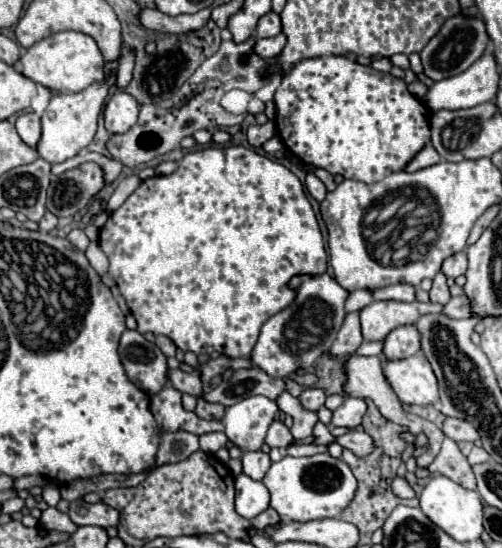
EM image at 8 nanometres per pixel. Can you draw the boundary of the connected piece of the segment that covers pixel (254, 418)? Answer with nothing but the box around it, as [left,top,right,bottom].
[224,395,278,451]

